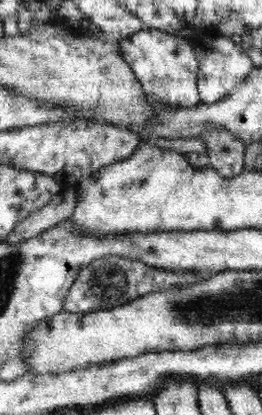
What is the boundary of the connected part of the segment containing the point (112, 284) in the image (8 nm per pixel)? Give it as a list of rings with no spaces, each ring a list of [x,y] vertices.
[[[106,255],[94,259],[88,266],[82,268],[74,284],[70,286],[68,296],[64,298],[62,310],[74,315],[86,314],[93,310],[110,310],[115,306],[140,298],[152,291],[183,287],[200,280],[196,272],[168,272],[164,269],[150,266],[144,261],[130,259],[122,255]]]

